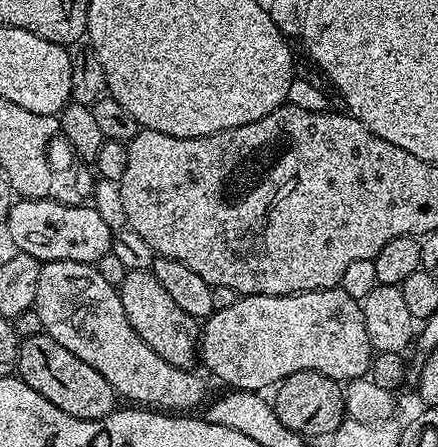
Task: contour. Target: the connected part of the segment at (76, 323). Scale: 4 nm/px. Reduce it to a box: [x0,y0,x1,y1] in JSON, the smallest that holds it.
[32,261,206,411]

